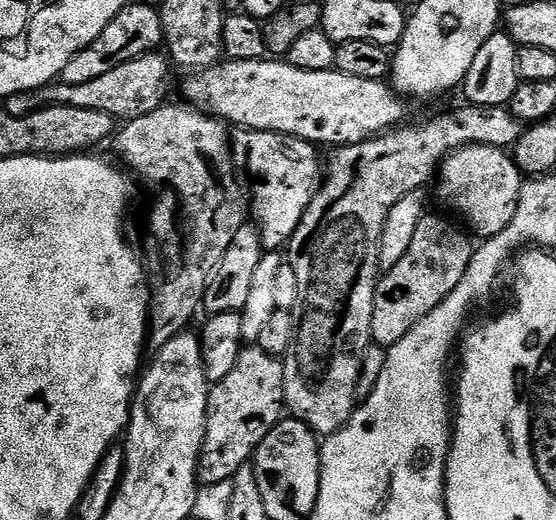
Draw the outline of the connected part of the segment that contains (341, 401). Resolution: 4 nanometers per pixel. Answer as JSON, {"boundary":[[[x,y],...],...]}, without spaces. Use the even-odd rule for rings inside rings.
{"boundary":[[[461,105],[462,107],[450,112],[444,113],[426,123],[420,125],[407,125],[397,127],[379,137],[371,137],[369,141],[363,141],[357,145],[342,145],[335,150],[336,153],[332,157],[332,162],[327,162],[326,176],[323,178],[322,184],[318,192],[314,195],[314,199],[310,203],[310,207],[306,207],[306,215],[302,215],[302,223],[298,223],[298,227],[294,231],[294,235],[288,241],[286,246],[286,264],[294,271],[294,275],[298,279],[298,324],[296,327],[296,338],[290,347],[287,357],[283,358],[284,362],[284,403],[287,412],[291,414],[295,420],[306,423],[306,427],[310,427],[312,432],[321,438],[337,433],[345,423],[347,423],[352,413],[358,407],[358,394],[360,372],[363,367],[363,359],[367,353],[368,346],[373,344],[372,339],[372,316],[374,315],[374,295],[376,294],[376,282],[381,276],[380,260],[378,259],[378,247],[382,239],[382,227],[386,223],[386,215],[390,215],[390,207],[394,207],[394,203],[398,203],[406,196],[415,194],[415,189],[429,183],[437,174],[438,168],[443,164],[444,158],[447,157],[452,150],[459,149],[461,145],[488,145],[496,148],[509,148],[515,146],[522,132],[522,125],[511,112],[500,106],[498,108],[478,108],[476,105]],[[492,113],[500,113],[500,121],[492,121]],[[496,129],[500,129],[500,141],[492,141],[492,137],[496,137]]]}

